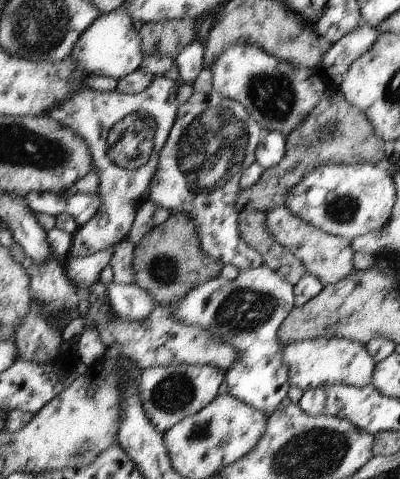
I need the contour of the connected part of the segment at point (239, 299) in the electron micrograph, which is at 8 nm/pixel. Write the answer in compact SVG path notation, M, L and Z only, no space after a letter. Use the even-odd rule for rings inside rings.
M262 264L257 268L241 270L233 281L227 281L218 276L205 283L199 283L189 291L188 295L185 295L184 299L171 303L169 307L171 307L173 319L177 319L179 323L201 325L203 331L207 329L211 335L217 335L223 343L229 343L231 347L237 349L239 357L237 357L236 366L225 373L224 382L229 386L230 395L263 411L265 415L270 416L278 410L292 387L289 367L285 365L285 345L280 339L280 327L295 309L295 288L287 280Z

